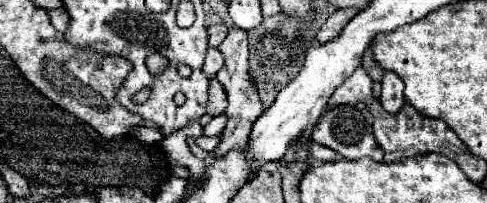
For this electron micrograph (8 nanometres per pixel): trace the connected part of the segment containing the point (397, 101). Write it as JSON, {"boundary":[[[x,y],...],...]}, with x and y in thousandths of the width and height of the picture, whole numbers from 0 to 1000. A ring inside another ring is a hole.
{"boundary":[[[789,355],[789,394],[784,394],[784,473],[780,473],[780,512],[793,552],[813,562],[821,552],[821,532],[834,512],[830,502],[830,414],[825,394],[805,365],[805,355]]]}

